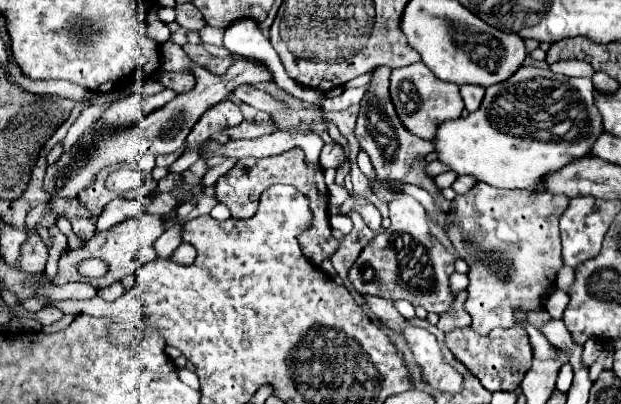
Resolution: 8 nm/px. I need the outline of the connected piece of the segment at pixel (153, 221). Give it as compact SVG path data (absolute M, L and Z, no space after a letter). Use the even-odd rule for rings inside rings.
M144 212L140 218L136 220L124 220L116 226L112 226L110 230L104 230L100 234L94 234L92 240L88 240L84 244L84 248L80 250L68 250L62 258L60 258L60 266L58 266L58 274L56 278L52 280L54 284L68 284L68 282L88 282L96 288L104 288L104 286L112 286L120 280L124 280L126 276L130 274L136 274L140 266L152 262L158 258L156 250L154 250L154 242L156 238L164 232L164 220L162 216L158 214L150 214L150 212ZM88 258L100 258L108 264L108 272L100 278L86 278L86 276L80 276L78 274L78 266L82 260L88 260Z

